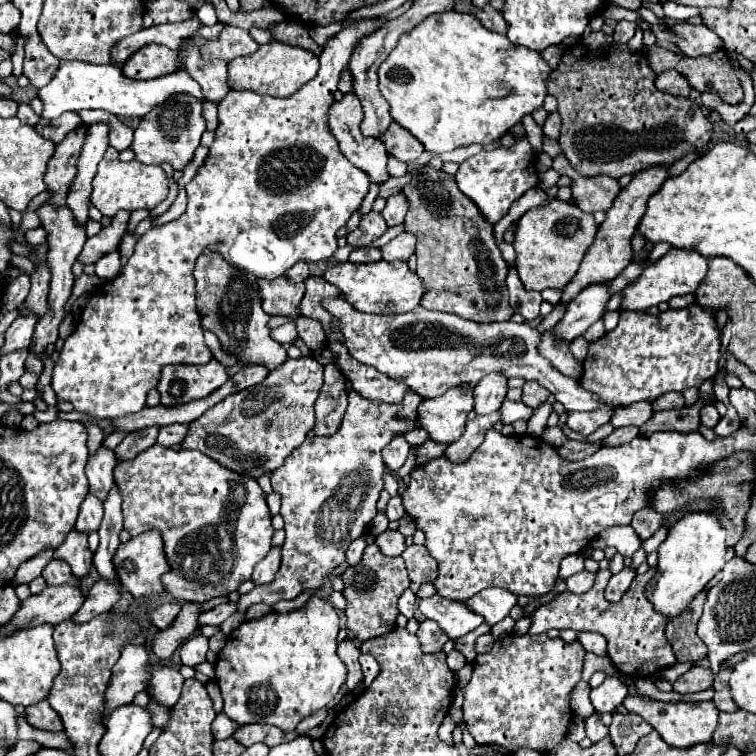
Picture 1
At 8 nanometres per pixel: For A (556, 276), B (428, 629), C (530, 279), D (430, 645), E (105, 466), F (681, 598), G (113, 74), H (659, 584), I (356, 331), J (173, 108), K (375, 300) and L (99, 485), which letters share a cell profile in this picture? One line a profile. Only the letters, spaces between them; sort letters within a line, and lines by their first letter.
A C
B D
E L
F H
G
I
J
K

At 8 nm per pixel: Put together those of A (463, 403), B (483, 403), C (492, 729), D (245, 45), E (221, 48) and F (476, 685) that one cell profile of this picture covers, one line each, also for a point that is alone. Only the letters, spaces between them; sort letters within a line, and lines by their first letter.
A
B
C F
D E

